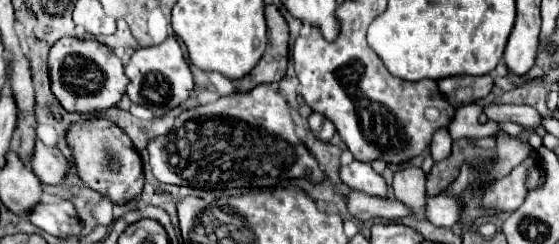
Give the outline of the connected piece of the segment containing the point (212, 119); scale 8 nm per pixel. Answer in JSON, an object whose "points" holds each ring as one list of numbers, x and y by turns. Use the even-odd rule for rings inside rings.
{"points":[[259,84,249,92,233,92,205,106,183,110,171,128,169,134,157,136,147,146,151,156,153,176,163,184,191,186,201,190,223,190,223,188,241,188,249,192,273,190,289,180,309,180,313,186,325,180,323,170,317,160,311,156,309,148,297,138,295,122,291,118,289,104,285,96,271,88,271,84]]}

